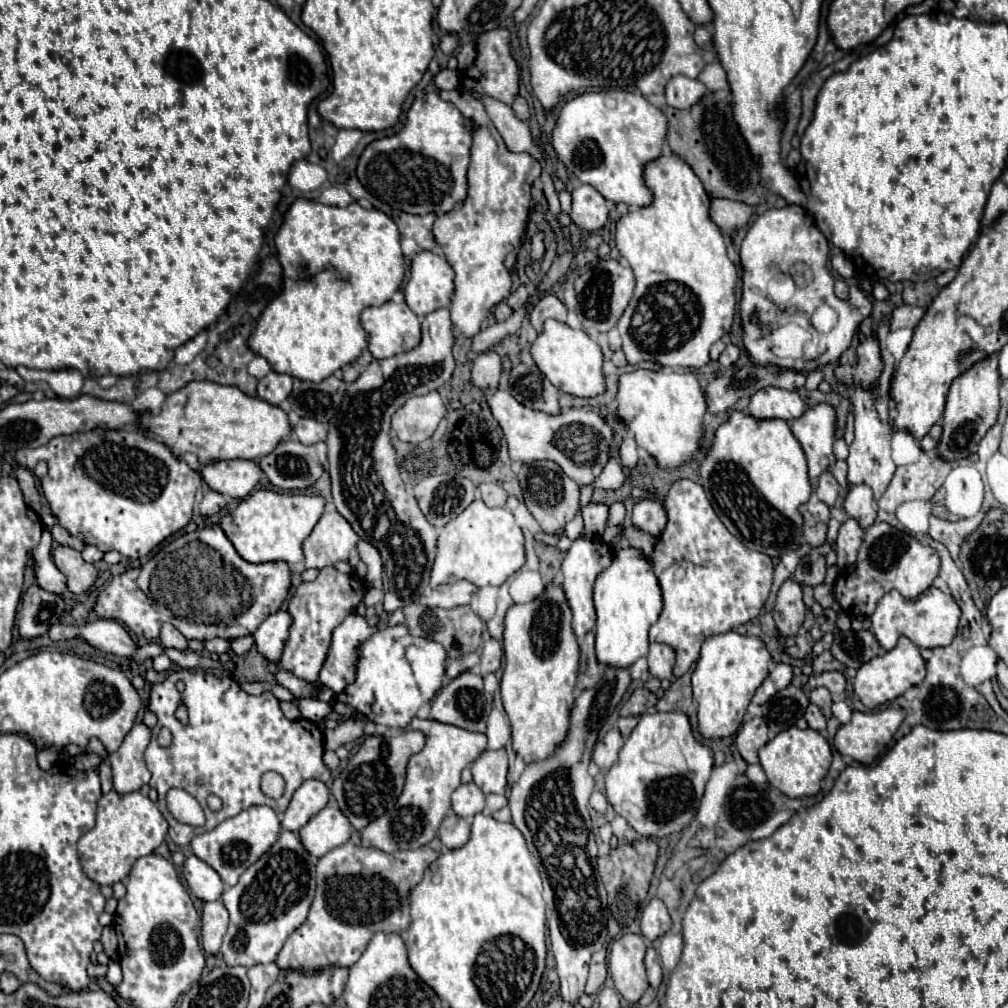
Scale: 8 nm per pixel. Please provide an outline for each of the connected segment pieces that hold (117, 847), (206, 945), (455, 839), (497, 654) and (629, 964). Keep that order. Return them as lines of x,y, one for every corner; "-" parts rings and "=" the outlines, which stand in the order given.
110,790
98,800
96,826
90,832
86,832
76,844
82,868
88,874
88,878
96,884
112,886
128,876
132,864
138,858
152,854
164,842
166,832
168,824
160,814
158,806
148,796
140,792
118,794
=
220,900
206,902
202,910
202,948
208,954
218,954
228,928
228,912
=
448,812
438,830
438,836
450,850
462,848
462,844
466,844
466,840
470,838
470,820
460,818
454,812
=
488,640
482,646
482,654
480,654
480,668
482,668
482,676
496,672
502,664
502,646
496,640
=
624,934
610,944
608,968
616,984
618,994
628,1004
638,1004
642,994
648,988
646,970
644,970
644,938
638,934

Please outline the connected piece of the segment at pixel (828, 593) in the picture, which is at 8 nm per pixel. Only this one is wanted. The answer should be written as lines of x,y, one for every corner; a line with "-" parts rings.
826,584
816,586
816,588
814,588
814,598
816,598
816,602
818,602
822,608
830,608
832,602
834,602
832,586
826,586

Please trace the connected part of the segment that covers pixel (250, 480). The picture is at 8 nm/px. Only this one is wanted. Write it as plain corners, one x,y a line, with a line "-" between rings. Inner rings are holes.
220,460
210,462
200,470
204,482
234,500
246,498
262,478
262,470
252,460

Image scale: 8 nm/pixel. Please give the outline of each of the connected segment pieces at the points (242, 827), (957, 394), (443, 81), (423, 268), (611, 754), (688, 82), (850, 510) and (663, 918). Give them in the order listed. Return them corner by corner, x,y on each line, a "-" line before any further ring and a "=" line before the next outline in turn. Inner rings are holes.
252,806
240,814
226,818
220,826
210,832
204,832
192,840
192,852
212,866
226,886
234,886
244,870
252,866
276,840
280,834
280,820
270,806
=
988,356
986,360
974,364
966,374
958,376
952,386
946,400
946,410
942,416
942,436
938,442
938,456
946,462
950,460
964,460
970,454
976,452
978,442
984,438
984,434
996,424
998,410
1000,410
1000,374
998,374
998,358
=
440,70
438,74
436,74
436,78
434,78
434,82
436,82
436,86
438,88
442,88
442,90
454,90
454,88
458,88
458,84
460,84
460,74
456,70
=
428,250
418,252
412,260
404,294
406,304
418,316
448,308
454,296
454,270
448,260
=
614,728
610,730
594,748
594,764
600,768
600,770
610,770
616,762
618,762
618,752
624,744
624,738
620,736
620,732
=
674,76
670,78
670,84
666,84
666,104
672,108
686,110
694,106
702,94
706,92
706,86
700,80
692,80
686,76
=
866,484
850,486
844,498
844,510
850,518
858,520
862,528
868,528
876,520
876,506
872,498
872,490
=
652,898
648,902
648,906
644,908
642,920
640,920
640,928
642,928
644,938
656,940
658,936
666,934
670,930
670,926
672,926
672,920
670,920
670,914
668,914
664,902
658,898

